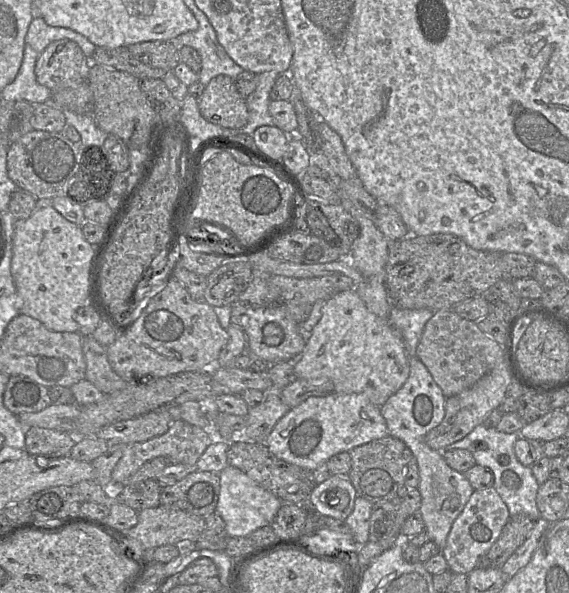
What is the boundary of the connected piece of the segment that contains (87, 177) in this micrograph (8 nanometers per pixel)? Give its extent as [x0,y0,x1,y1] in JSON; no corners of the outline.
[68,147,115,204]

